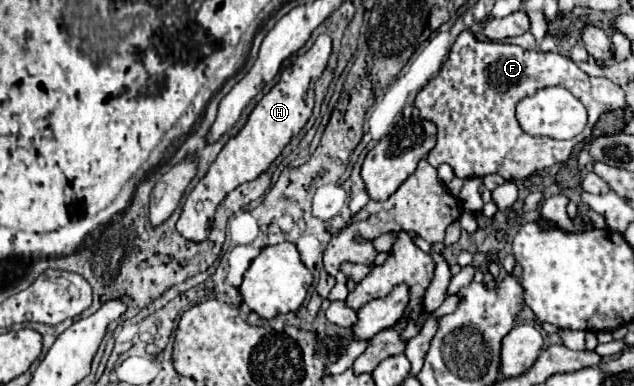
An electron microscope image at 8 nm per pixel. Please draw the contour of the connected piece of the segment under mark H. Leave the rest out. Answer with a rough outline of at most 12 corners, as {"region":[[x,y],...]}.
{"region":[[331,38],[281,72],[189,192],[177,232],[205,242],[219,202],[267,172],[313,110]]}

